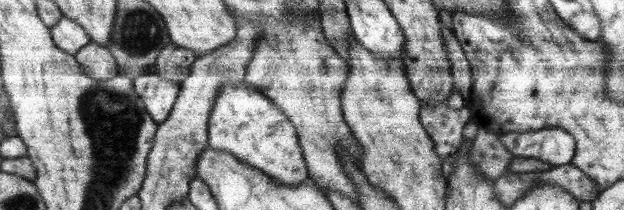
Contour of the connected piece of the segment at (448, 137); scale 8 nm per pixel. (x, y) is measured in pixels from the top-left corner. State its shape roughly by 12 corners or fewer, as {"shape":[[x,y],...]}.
{"shape":[[467,105],[428,106],[419,119],[442,158],[456,152],[470,125]]}

